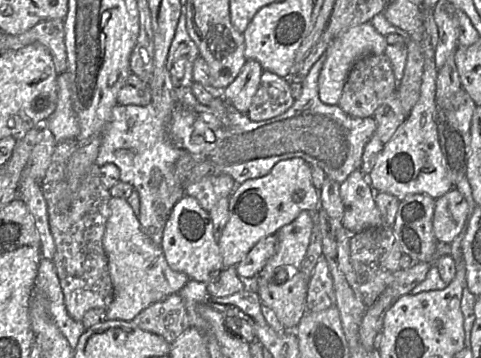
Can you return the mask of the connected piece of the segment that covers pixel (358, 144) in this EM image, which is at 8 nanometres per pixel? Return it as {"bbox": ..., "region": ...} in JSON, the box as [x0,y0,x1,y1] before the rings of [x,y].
{"bbox":[95,53,376,245],"region":[[[324,53],[312,65],[309,72],[302,81],[302,91],[300,97],[294,101],[293,105],[285,113],[275,118],[259,122],[251,121],[246,114],[240,113],[231,106],[226,113],[216,113],[214,110],[208,107],[199,105],[199,102],[196,101],[195,97],[192,94],[192,88],[189,88],[189,85],[188,87],[182,86],[181,83],[177,80],[177,78],[171,75],[172,83],[165,84],[164,87],[156,94],[151,93],[152,99],[148,105],[116,105],[115,107],[113,107],[111,112],[111,118],[102,131],[102,141],[98,156],[95,161],[95,165],[101,167],[107,163],[115,164],[120,171],[119,180],[132,185],[134,190],[137,191],[140,199],[140,212],[138,215],[138,219],[141,225],[141,229],[143,233],[148,236],[156,245],[161,245],[163,229],[168,216],[162,215],[160,213],[159,207],[156,202],[156,189],[153,186],[153,173],[155,171],[160,171],[162,174],[169,174],[171,170],[175,169],[175,175],[177,175],[179,179],[184,181],[185,183],[186,181],[199,181],[206,176],[226,174],[231,176],[237,185],[240,185],[250,179],[256,179],[267,175],[277,163],[283,160],[298,157],[305,160],[312,168],[316,167],[321,169],[325,174],[325,178],[342,184],[352,172],[361,168],[364,148],[376,131],[376,122],[372,117],[356,118],[350,116],[346,114],[337,104],[327,105],[319,99],[318,77],[323,67],[323,64],[326,61],[326,58],[326,53]]]}

